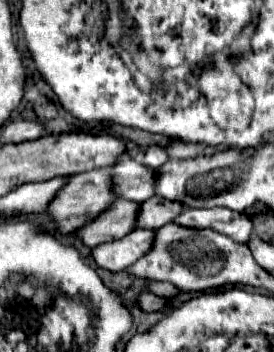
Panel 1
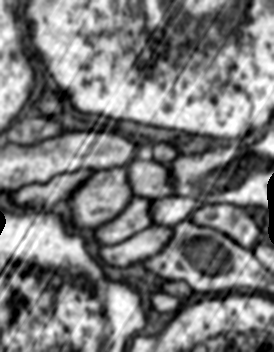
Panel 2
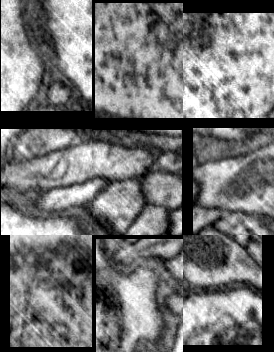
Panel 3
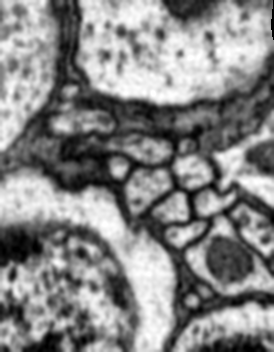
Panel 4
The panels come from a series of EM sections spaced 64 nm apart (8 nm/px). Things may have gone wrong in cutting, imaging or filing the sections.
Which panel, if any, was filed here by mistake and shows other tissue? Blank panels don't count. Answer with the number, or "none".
none

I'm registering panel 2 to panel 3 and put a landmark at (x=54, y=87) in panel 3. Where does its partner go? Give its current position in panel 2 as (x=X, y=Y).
(x=54, y=94)

